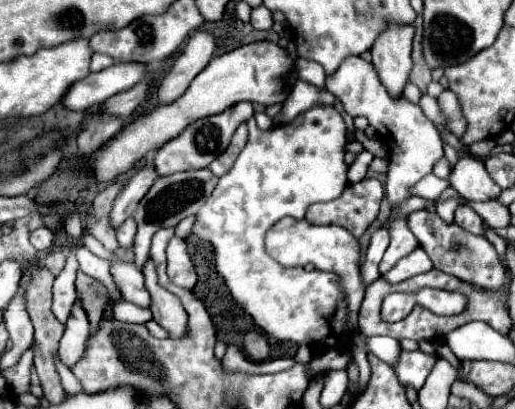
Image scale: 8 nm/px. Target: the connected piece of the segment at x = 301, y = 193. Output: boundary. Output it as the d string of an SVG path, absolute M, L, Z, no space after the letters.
M314 105L302 115L298 115L292 123L276 125L266 131L258 129L254 119L248 119L246 123L250 129L248 143L240 151L232 169L220 177L212 197L196 213L196 223L192 233L214 247L216 269L224 277L232 297L254 319L254 323L262 327L270 337L294 345L308 343L314 353L322 353L324 349L332 347L335 338L340 347L346 347L346 343L351 338L350 331L346 327L348 303L344 299L346 295L336 275L318 269L308 271L302 267L286 269L280 263L268 259L268 253L264 251L264 235L276 221L280 221L282 217L304 219L312 203L334 201L348 187L348 179L346 179L348 165L344 163L344 145L348 141L346 141L346 125L342 121L342 115L332 105Z

